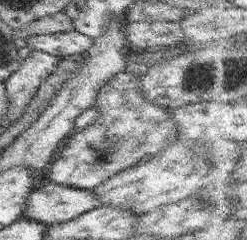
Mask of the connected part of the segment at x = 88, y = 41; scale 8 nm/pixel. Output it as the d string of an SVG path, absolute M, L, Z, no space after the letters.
M58 31L46 35L33 34L27 37L28 50L39 50L63 58L65 55L88 52L92 48L94 38L73 31Z

